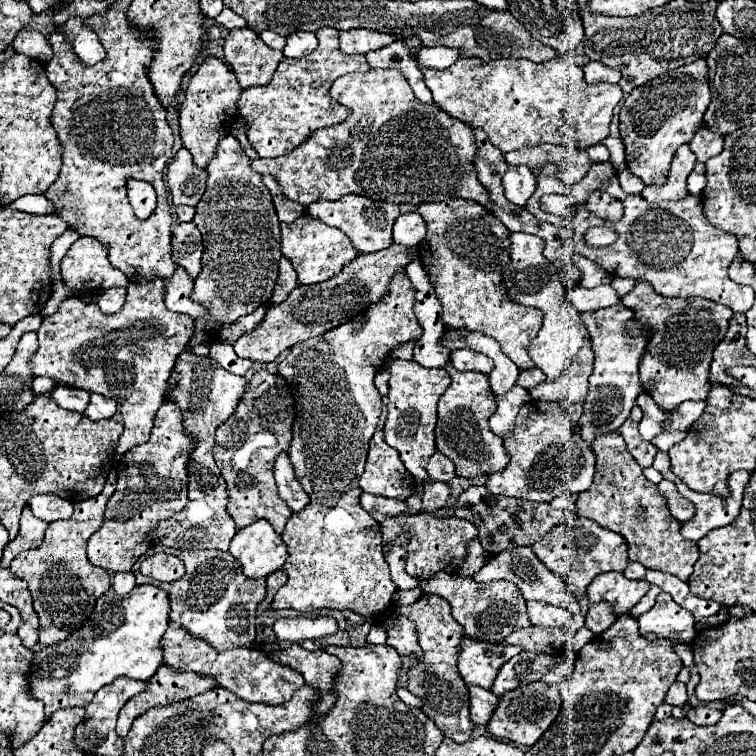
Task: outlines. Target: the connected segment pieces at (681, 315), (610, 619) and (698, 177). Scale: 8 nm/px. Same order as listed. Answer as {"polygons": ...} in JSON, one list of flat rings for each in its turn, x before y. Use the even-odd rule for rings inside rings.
{"polygons":[[[640,282,622,298,622,304,634,312,634,320,628,323,629,333,638,336,645,331,648,336,646,352,640,360,640,380,644,392,650,394,665,411,671,411,686,400,706,400,710,392,708,368,712,352,726,334,734,312,704,298,674,300,658,296,648,282]],[[602,602,602,604,590,604,590,610,586,614,586,628,592,630,594,634,602,634,606,628,610,628,614,624,614,612,610,608,610,604]],[[696,164,694,166,694,170,692,170,692,174,688,176,688,190,690,190,690,194,694,194,694,196,700,196,702,194,702,190,704,190,704,186,706,186,706,176,704,176,704,164]]]}

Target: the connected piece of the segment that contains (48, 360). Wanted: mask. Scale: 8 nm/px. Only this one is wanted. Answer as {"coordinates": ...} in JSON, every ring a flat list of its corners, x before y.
{"coordinates":[[162,278,130,284,126,304,112,316,104,316,98,304,68,298,56,314,44,318,38,330,40,348,32,358,32,372,36,376,58,380,60,386,102,394,116,400,120,410,124,410,124,432,116,448,118,456,150,438,154,416,164,402,166,380,176,356,186,350,194,330,190,316,170,312,164,306,162,288]]}

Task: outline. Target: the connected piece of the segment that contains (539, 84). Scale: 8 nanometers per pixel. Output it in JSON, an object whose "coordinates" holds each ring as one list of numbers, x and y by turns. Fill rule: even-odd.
{"coordinates":[[556,56,544,64,530,60,492,60,488,64,478,62,480,60,474,58,460,58,446,70,430,70,422,66,420,70,434,102,452,118,462,120,474,128,482,128,490,142,502,152,538,144,560,144,566,148,586,150,590,146,602,144,602,140,610,136,608,126,612,122,612,110,622,98,618,84,586,84,582,68,576,66,568,56]]}

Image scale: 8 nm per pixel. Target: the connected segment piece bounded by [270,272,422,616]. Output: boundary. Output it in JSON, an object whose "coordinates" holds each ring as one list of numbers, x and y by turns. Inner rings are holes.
{"coordinates":[[398,272,394,276,394,280,390,282,390,292,386,294,386,300,374,304,370,310,366,310,362,316,338,326,338,328,332,328,330,332,322,334,322,336,316,336,312,340,306,340,306,342,298,342,296,346,292,346,286,356,282,358,282,362,278,364,278,374,290,384,292,388,292,396,294,396,294,410,296,410,296,418,294,418,294,424,292,424,292,444,290,444,290,462,294,466,294,472,296,472,296,480,300,482,300,486,304,488,304,492,310,496,310,502,306,504,304,510,296,512,290,516,288,524,286,524,286,532,282,534,282,540,284,544,288,546,288,560,284,564,284,572,288,574,288,582,276,592,274,596,274,602,270,604,272,610,282,610,282,608,294,608,294,610,300,610,300,612,314,612,314,610,320,610,320,608,334,608,334,610,352,610,360,616,374,616,378,612,382,612,390,600,392,600,392,594,396,592,396,586,390,578,390,572,388,572,388,564,384,560,384,554,382,554,382,536,380,536,380,524,370,518,370,514,366,510,362,510,360,506,360,486,358,486,358,480,364,472,364,464,366,464,366,454,368,454,368,444,370,444,370,438,378,426,378,416,380,416,380,406,382,406,382,400,380,400,380,394,374,386,374,376,384,368,384,360,390,356,390,352,402,344,402,342,408,342,408,340,420,340,422,336,422,326,418,324,416,316,414,316,414,286,412,282,408,280,408,276,404,272]]}

